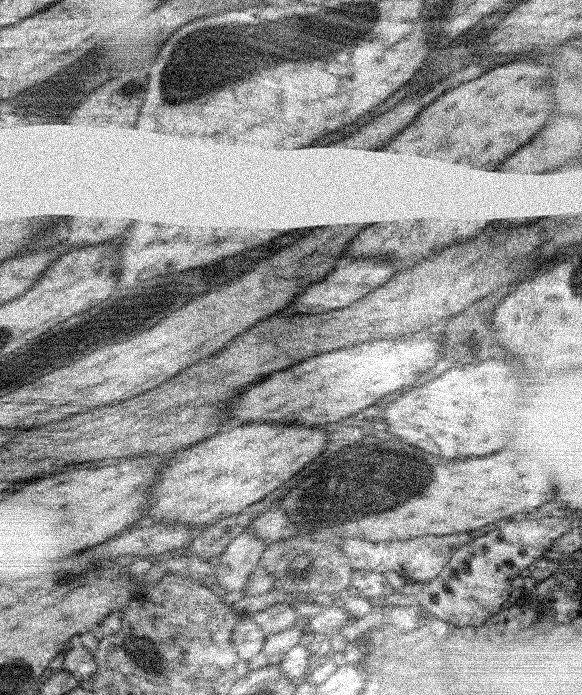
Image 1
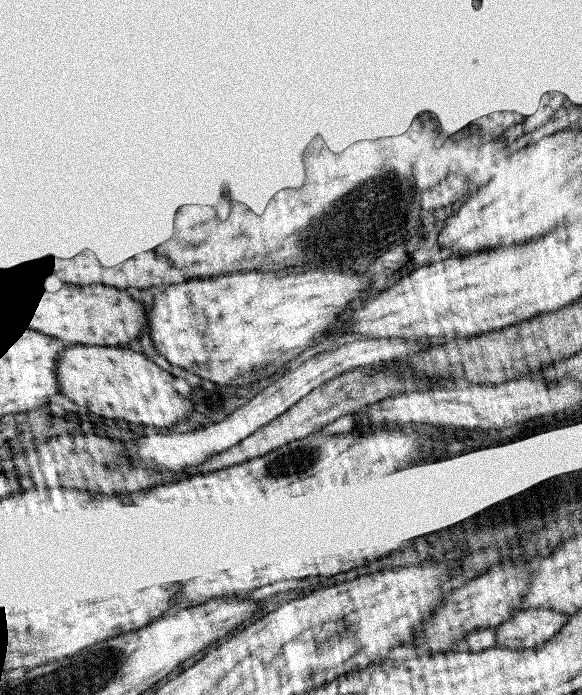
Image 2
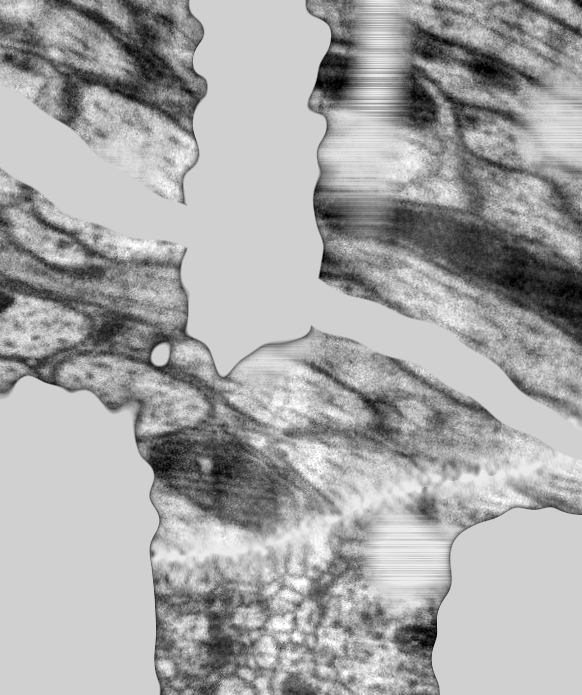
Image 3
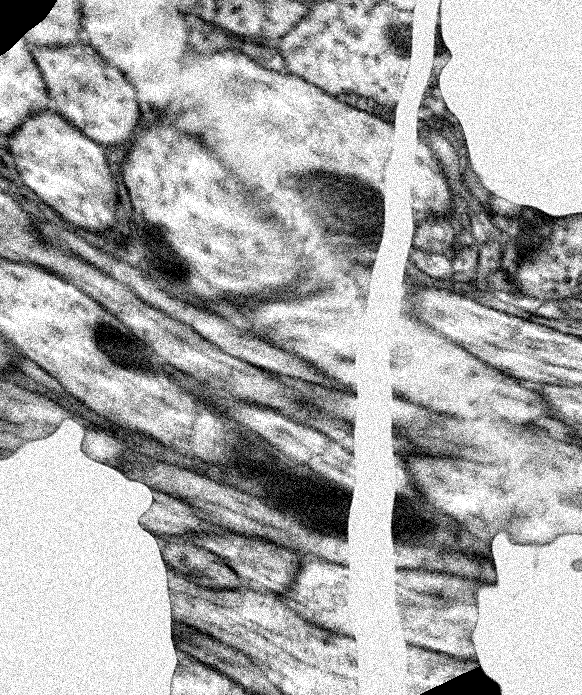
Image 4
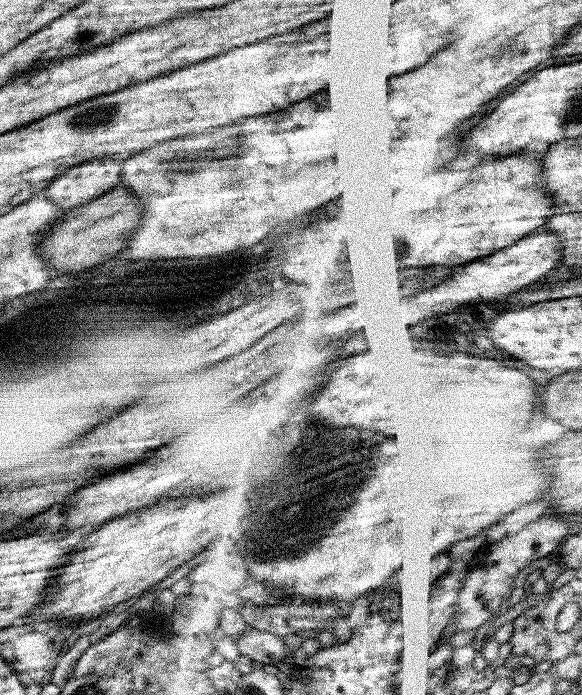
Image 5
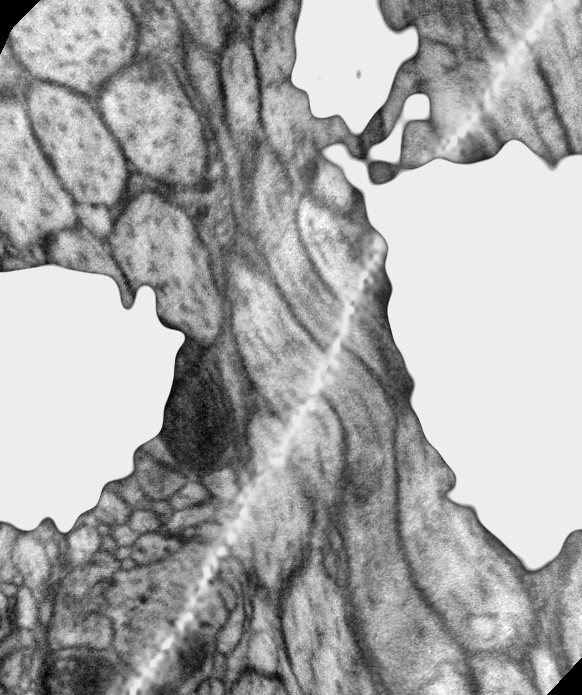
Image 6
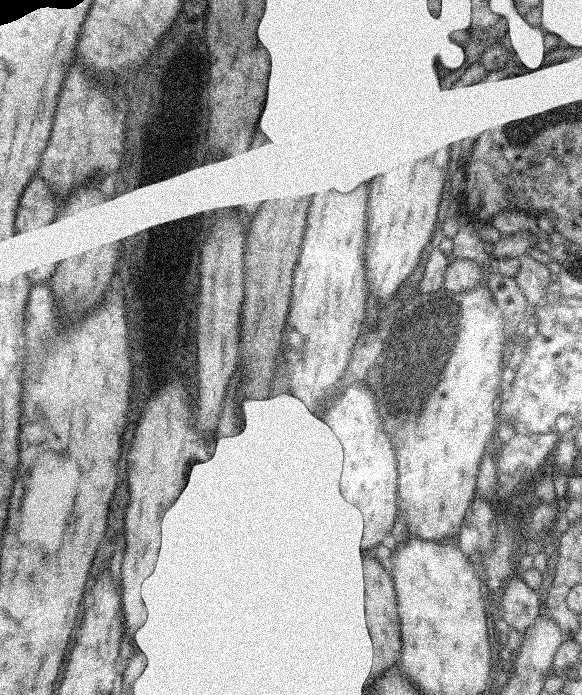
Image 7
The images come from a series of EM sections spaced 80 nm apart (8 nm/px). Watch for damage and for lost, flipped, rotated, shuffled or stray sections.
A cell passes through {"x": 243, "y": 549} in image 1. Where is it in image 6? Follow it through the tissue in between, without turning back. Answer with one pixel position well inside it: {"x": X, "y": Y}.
{"x": 179, "y": 519}

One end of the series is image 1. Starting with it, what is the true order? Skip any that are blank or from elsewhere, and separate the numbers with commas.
1, 3, 6, 5, 7, 2, 4

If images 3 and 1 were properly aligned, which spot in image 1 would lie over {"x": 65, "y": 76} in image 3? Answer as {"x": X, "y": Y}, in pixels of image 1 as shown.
{"x": 543, "y": 61}

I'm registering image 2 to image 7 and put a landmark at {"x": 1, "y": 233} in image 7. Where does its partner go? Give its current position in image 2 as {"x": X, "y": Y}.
{"x": 522, "y": 660}

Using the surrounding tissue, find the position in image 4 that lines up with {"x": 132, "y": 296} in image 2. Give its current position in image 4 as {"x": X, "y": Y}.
{"x": 132, "y": 101}

